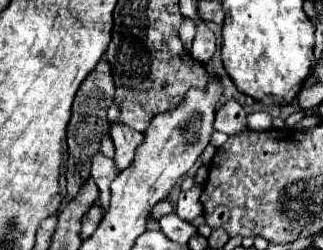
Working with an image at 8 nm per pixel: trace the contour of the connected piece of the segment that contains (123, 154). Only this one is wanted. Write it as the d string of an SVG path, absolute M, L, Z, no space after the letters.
M110 124L110 138L116 146L116 156L114 156L114 162L120 170L128 168L134 160L134 152L136 148L142 144L142 138L144 134L142 132L136 132L124 124Z

